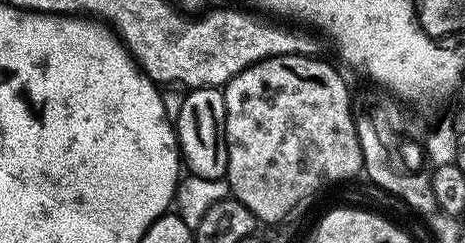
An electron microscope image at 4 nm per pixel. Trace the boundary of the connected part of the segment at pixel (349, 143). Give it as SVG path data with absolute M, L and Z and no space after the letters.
M280 55L270 59L260 59L255 65L243 69L225 84L225 140L227 141L227 184L231 190L232 198L238 199L257 218L258 224L270 225L280 224L288 220L288 215L304 201L308 195L316 193L320 187L328 183L341 183L344 179L353 179L363 171L363 153L357 136L357 120L355 118L355 107L349 104L349 87L345 79L329 63L317 59L313 55Z

